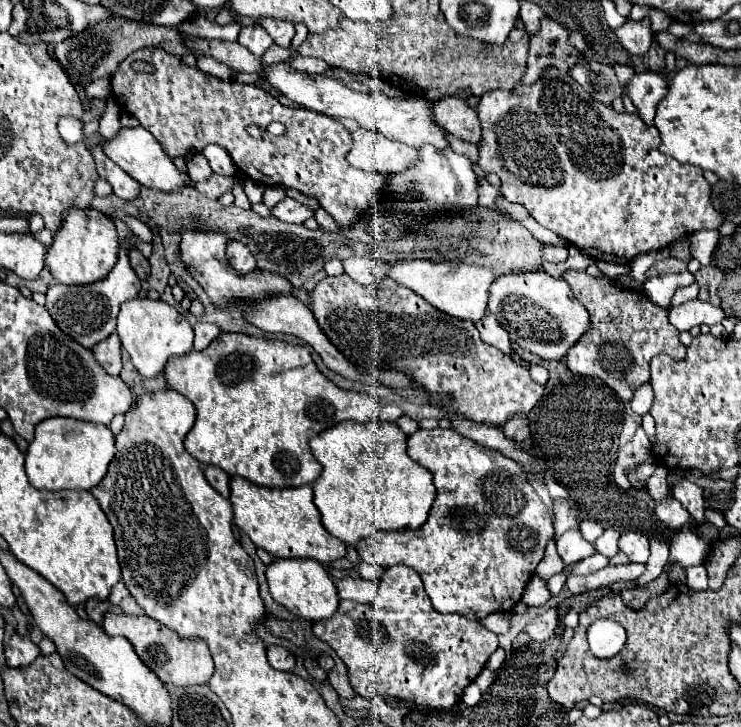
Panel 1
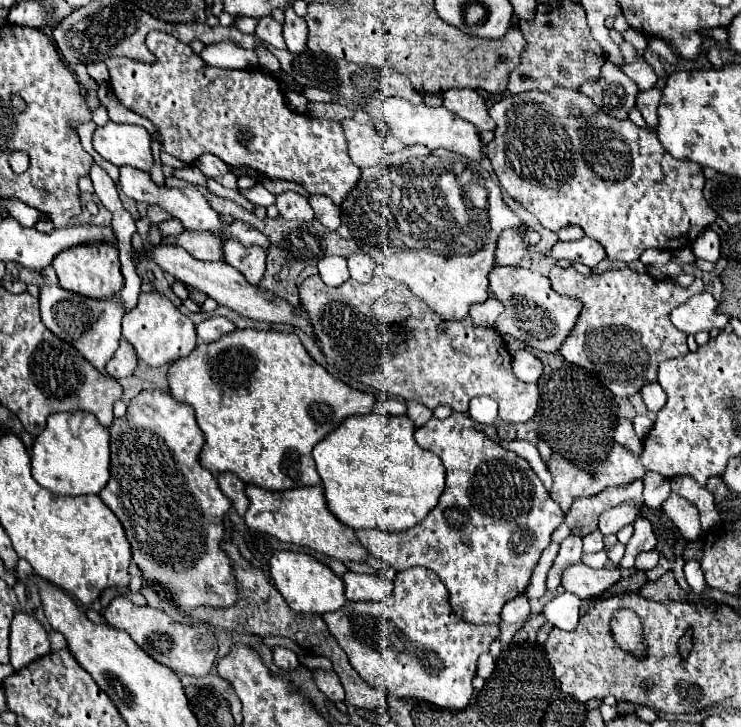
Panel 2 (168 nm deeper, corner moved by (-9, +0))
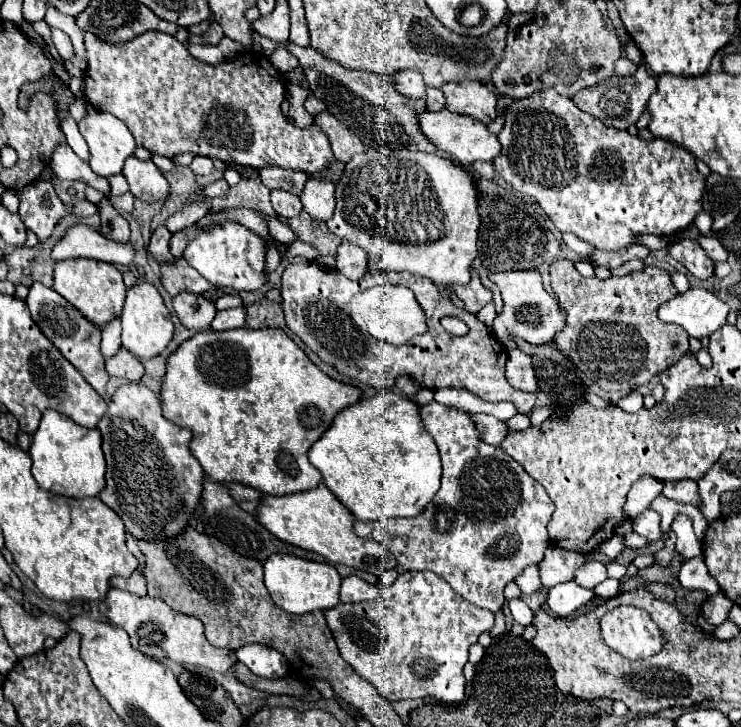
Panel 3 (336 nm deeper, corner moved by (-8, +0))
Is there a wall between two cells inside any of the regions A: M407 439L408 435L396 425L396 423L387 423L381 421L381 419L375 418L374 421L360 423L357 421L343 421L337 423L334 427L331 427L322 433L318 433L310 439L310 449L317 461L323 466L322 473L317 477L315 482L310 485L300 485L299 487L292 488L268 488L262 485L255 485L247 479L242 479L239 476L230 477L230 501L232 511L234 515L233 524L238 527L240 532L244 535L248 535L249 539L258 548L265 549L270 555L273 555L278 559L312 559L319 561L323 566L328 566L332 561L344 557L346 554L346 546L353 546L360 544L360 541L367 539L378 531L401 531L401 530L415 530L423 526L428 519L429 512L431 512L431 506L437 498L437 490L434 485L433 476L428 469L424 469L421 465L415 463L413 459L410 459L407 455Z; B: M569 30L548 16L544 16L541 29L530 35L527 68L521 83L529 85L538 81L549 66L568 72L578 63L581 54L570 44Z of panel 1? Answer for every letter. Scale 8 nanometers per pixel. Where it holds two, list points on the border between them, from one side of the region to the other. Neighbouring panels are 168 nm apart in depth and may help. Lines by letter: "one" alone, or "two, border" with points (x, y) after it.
A: two, border (311, 484), (314, 505), (320, 514), (322, 526), (346, 545)
B: one

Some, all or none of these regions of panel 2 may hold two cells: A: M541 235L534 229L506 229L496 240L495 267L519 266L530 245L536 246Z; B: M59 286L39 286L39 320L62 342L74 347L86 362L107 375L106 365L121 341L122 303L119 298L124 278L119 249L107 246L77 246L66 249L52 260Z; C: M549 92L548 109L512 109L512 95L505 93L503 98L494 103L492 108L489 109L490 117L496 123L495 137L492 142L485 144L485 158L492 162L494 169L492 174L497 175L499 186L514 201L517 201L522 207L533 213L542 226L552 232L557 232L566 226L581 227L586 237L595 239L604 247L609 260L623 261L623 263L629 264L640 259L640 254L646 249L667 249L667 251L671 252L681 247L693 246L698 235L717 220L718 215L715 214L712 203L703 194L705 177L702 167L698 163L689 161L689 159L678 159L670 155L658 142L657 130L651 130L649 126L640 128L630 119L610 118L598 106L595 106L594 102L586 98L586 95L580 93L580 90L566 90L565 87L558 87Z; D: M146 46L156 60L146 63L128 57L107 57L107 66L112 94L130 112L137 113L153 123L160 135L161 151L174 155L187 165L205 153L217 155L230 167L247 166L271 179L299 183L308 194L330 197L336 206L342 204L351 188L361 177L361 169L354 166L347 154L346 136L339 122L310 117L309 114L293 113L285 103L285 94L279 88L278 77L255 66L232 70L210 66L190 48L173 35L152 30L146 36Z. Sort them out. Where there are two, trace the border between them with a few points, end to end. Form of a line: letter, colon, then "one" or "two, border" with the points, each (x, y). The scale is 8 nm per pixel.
A: one
B: two, border (58, 286), (87, 298), (107, 299), (118, 296)
C: one
D: one

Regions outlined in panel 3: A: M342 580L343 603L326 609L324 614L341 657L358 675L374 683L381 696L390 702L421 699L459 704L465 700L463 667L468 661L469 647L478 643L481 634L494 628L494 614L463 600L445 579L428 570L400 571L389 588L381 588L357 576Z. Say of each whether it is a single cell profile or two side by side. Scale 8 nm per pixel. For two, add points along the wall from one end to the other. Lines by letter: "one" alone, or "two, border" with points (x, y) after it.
A: two, border (381, 588), (378, 595), (372, 600), (343, 603)

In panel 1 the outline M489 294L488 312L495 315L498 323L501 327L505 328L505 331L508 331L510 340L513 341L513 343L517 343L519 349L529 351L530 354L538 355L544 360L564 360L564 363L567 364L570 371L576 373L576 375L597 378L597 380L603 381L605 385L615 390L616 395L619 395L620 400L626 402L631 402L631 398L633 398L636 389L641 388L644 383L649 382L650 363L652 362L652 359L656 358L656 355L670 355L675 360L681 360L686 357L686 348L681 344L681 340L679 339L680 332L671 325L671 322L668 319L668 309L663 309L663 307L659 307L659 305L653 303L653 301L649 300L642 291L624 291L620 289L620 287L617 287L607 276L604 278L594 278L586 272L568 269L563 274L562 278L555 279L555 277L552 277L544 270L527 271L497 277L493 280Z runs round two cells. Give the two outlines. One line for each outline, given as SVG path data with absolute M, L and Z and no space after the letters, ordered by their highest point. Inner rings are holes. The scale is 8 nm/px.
M568 269L562 279L571 286L575 298L587 309L590 315L592 327L581 337L580 342L568 351L564 357L570 371L576 375L597 378L603 381L609 388L614 389L620 400L631 402L636 389L639 389L650 380L650 363L656 355L670 355L675 360L686 357L686 348L679 339L680 332L671 325L668 319L668 309L649 300L642 291L624 291L617 287L607 276L594 278L586 272Z
M527 271L517 274L509 274L497 277L489 290L488 312L493 313L501 327L508 331L509 338L517 343L519 349L529 351L532 355L538 355L549 361L562 361L568 351L580 342L581 337L592 327L590 315L587 309L575 298L571 286L562 278L552 277L542 271Z

